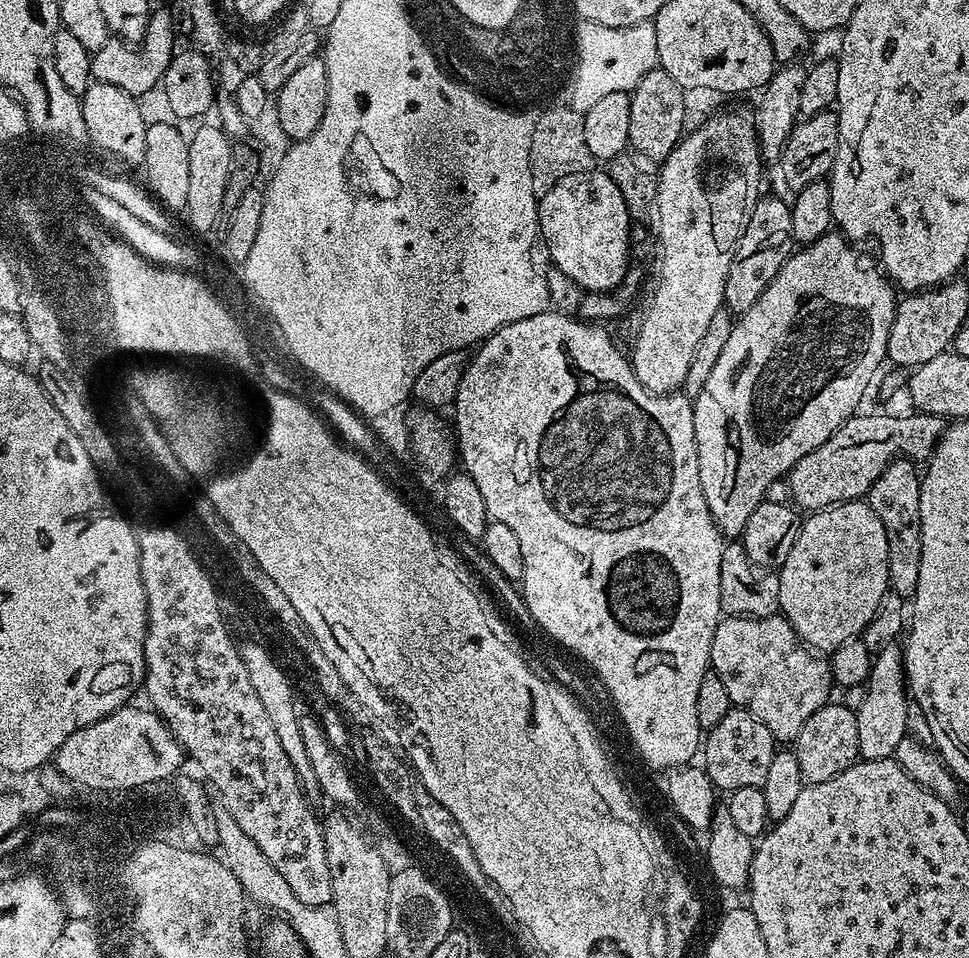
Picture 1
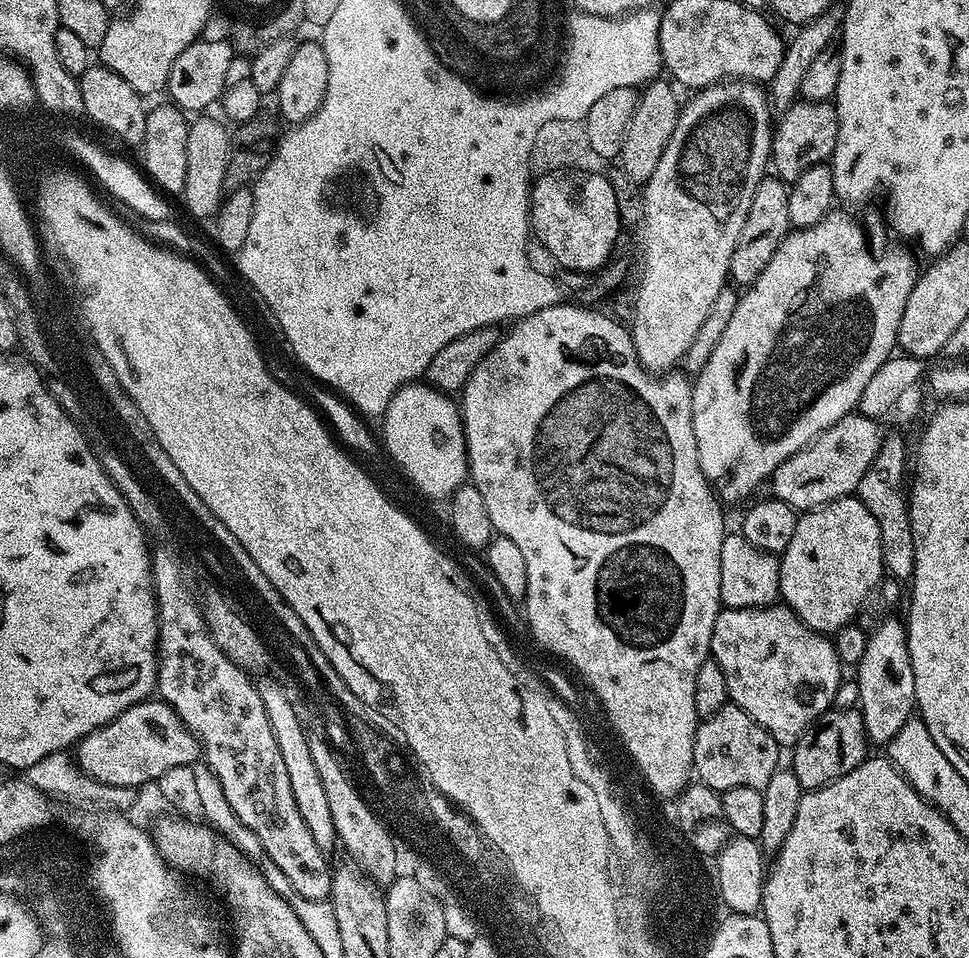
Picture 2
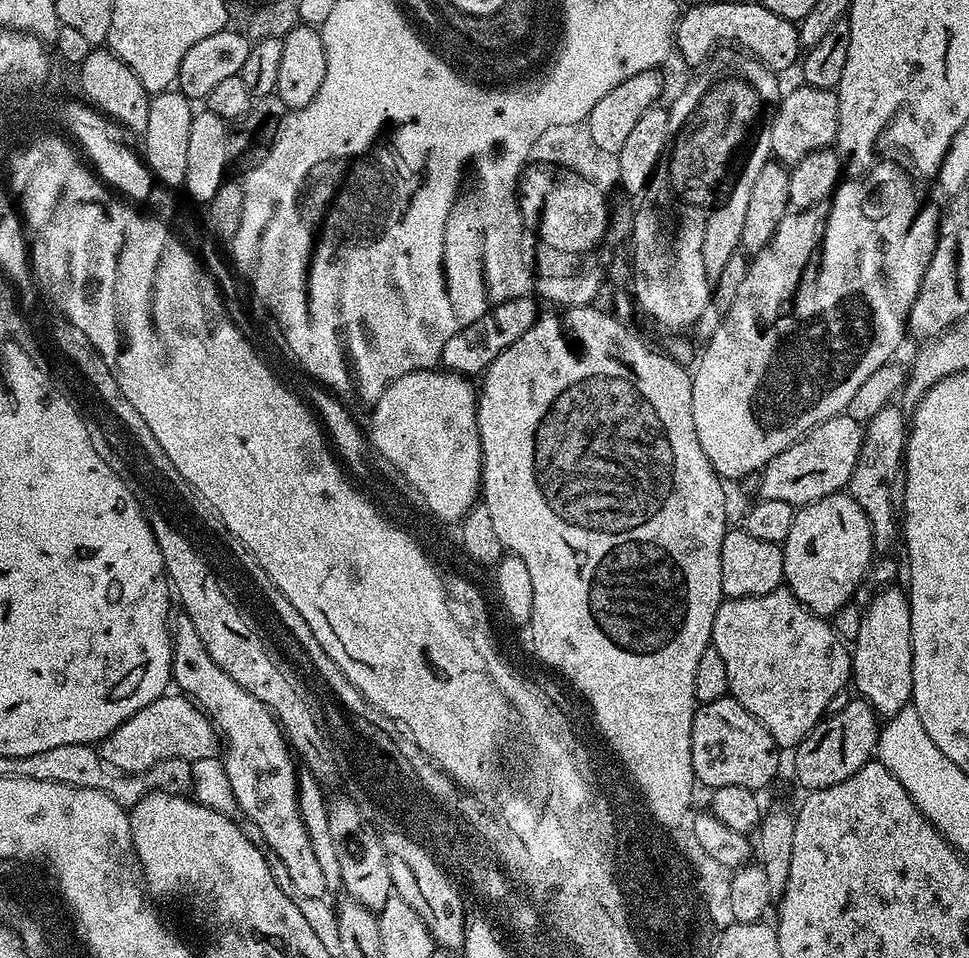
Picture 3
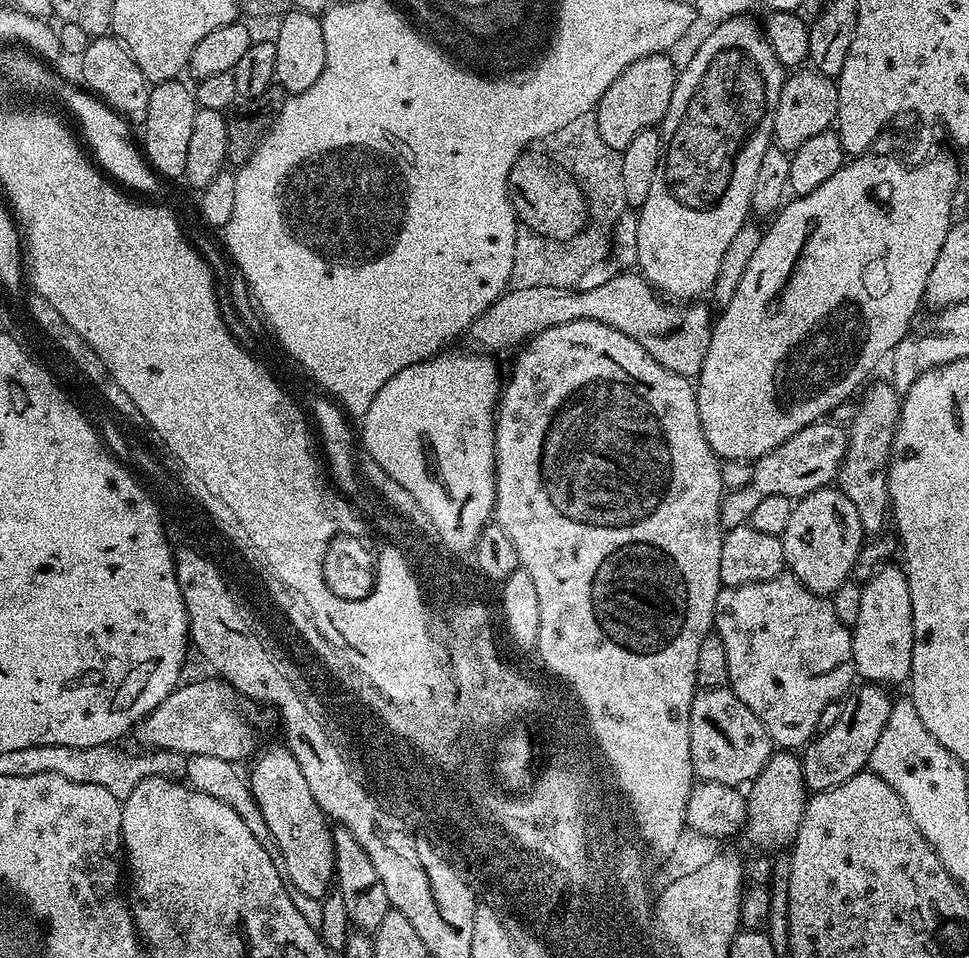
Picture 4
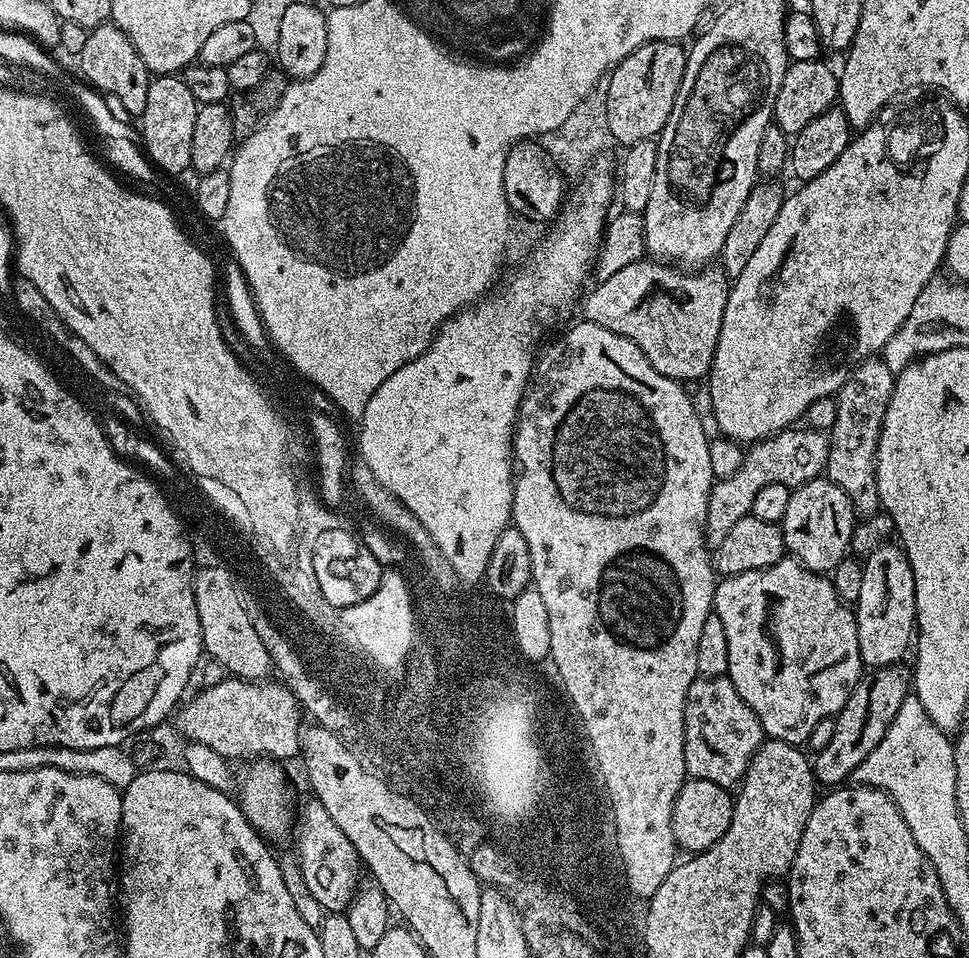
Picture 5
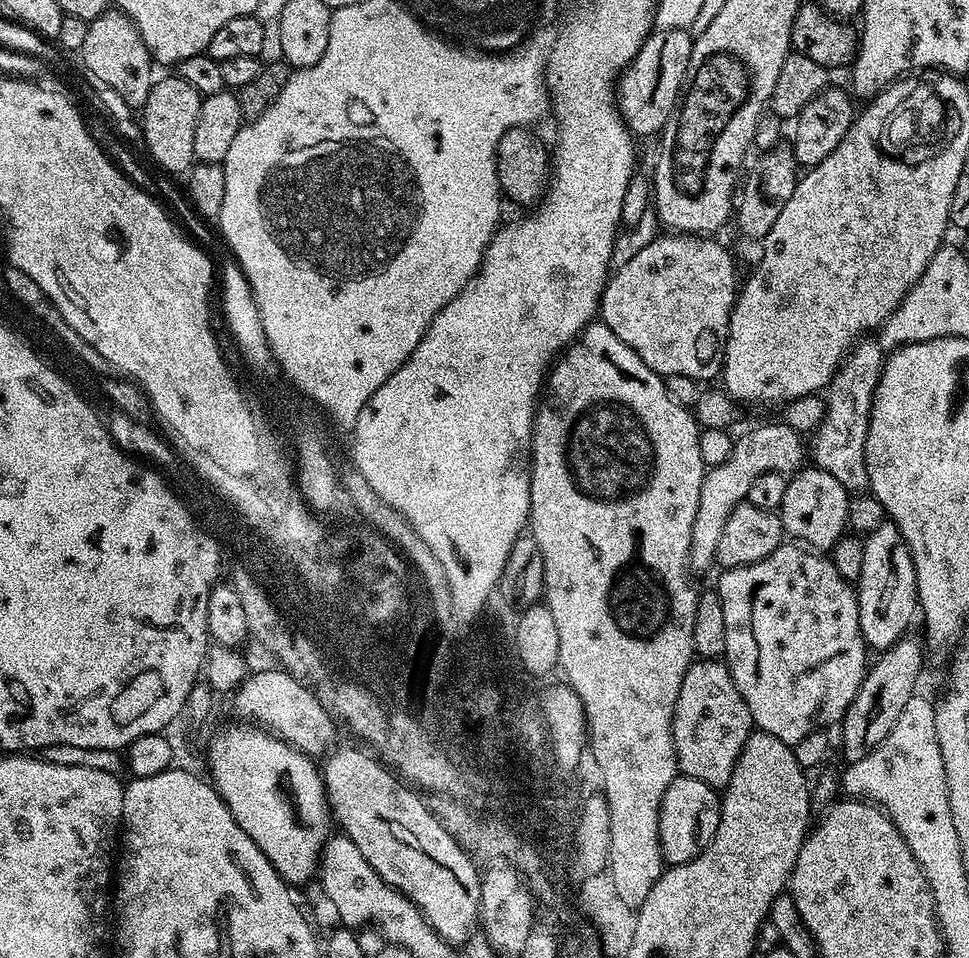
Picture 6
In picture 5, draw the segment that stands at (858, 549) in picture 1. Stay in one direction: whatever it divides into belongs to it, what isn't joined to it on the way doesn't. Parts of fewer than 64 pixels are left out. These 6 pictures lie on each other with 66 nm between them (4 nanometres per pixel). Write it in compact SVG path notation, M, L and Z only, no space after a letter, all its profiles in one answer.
M827 478L792 489L782 521L785 549L812 572L830 574L849 555L858 513L846 493Z

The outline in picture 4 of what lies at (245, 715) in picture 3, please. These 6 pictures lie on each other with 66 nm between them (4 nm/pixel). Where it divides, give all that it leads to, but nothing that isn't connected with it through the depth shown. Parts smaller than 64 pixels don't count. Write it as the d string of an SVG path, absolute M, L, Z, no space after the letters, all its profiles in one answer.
M285 746L262 752L251 761L252 773L246 776L248 789L256 800L258 810L262 810L266 826L270 826L270 834L286 857L286 870L294 886L298 886L302 894L324 898L334 880L333 829L318 802L314 802L314 794L310 794L310 786L306 786L306 778L294 754L290 754Z

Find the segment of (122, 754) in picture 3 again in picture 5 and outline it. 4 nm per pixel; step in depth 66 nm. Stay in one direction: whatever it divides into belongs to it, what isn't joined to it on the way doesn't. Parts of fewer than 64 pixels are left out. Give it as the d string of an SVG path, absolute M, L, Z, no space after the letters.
M221 678L209 683L206 686L209 688L202 689L192 701L189 699L179 705L174 716L174 724L179 735L181 737L184 735L185 741L210 746L210 750L222 754L229 762L240 760L243 756L248 756L247 758L271 758L277 762L285 762L284 760L290 759L291 756L299 757L301 755L302 723L300 724L300 716L302 717L302 707L285 683L268 683L239 678Z

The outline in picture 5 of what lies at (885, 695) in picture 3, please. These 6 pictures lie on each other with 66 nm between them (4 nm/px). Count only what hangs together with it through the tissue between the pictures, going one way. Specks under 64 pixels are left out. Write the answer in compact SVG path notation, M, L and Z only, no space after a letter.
M889 542L883 544L878 550L874 550L874 554L870 554L863 561L864 573L862 574L862 591L858 594L858 602L854 606L856 614L856 625L858 626L858 650L860 651L860 657L864 663L865 669L875 670L878 668L885 668L891 664L899 664L905 658L904 655L909 655L910 645L914 640L914 633L916 631L916 599L914 598L914 574L912 573L912 567L908 561L908 555L904 552L903 547L899 543Z

